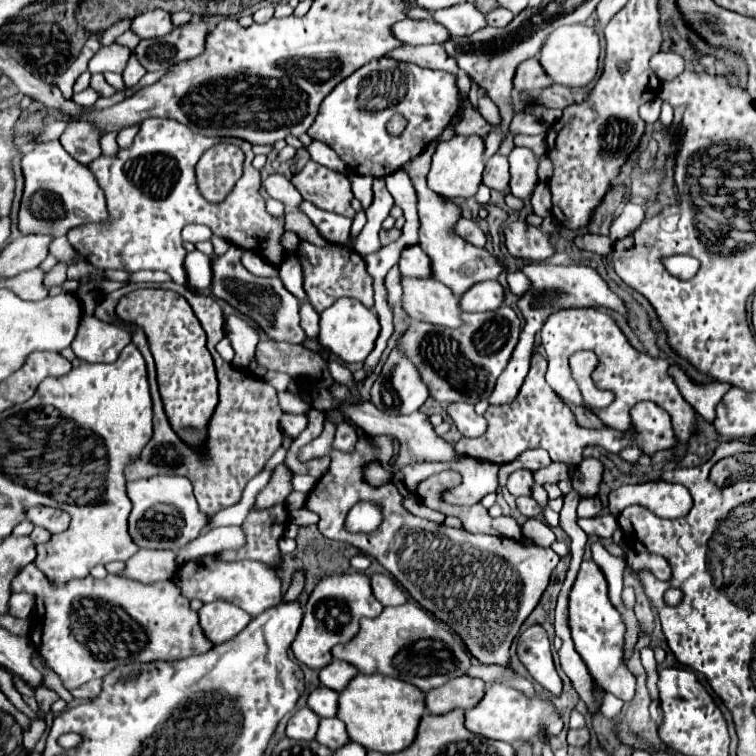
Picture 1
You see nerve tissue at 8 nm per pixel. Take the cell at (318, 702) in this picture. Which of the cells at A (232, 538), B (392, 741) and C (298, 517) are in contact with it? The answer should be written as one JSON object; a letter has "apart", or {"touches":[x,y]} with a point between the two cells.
{"A":"apart","B":{"touches":[337,704]},"C":"apart"}

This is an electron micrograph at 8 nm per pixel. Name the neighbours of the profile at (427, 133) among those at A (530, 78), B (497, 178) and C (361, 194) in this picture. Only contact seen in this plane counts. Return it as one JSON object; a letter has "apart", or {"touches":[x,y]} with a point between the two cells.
{"A":"apart","B":"apart","C":{"touches":[360,174]}}

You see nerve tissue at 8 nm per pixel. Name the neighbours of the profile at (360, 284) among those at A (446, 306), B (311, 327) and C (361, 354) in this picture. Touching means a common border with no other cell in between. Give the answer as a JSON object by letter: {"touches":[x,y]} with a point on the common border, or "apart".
{"A":"apart","B":{"touches":[312,306]},"C":{"touches":[351,298]}}

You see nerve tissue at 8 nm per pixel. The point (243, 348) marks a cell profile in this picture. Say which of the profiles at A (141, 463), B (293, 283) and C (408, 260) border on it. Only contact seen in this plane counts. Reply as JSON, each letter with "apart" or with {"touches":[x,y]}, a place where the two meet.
{"A":{"touches":[223,326]},"B":"apart","C":"apart"}

